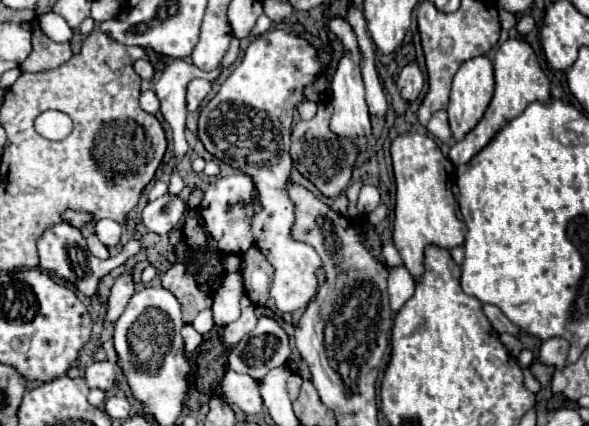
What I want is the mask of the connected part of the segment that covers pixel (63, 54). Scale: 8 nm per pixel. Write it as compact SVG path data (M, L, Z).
M36 18L32 20L34 32L32 32L32 54L24 60L20 66L22 72L42 72L42 70L52 70L60 64L64 64L72 54L70 54L70 44L58 44L46 38L46 34L40 30Z

